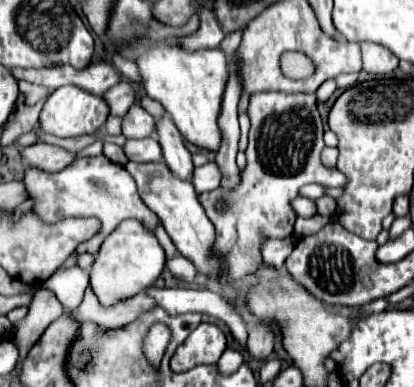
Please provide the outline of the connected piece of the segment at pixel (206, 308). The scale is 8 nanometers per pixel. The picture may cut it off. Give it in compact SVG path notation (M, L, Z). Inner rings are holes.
M148 288L148 294L162 306L170 316L198 312L214 316L232 330L234 340L244 346L246 344L246 326L238 312L218 294L218 288Z

